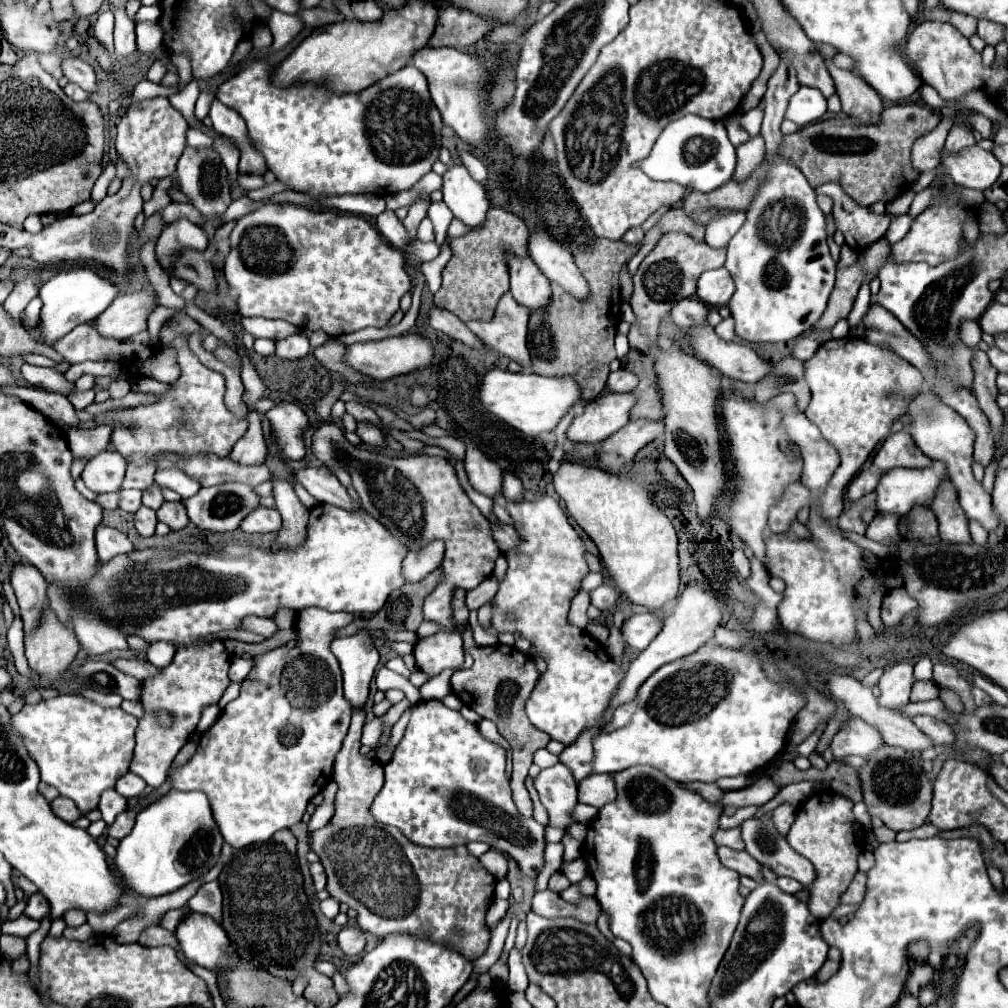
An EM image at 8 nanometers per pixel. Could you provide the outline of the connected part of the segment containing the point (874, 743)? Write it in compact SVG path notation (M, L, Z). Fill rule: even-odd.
M850 716L848 722L836 732L830 750L836 762L846 762L848 756L870 756L884 746L884 740L872 724L866 724L862 718Z

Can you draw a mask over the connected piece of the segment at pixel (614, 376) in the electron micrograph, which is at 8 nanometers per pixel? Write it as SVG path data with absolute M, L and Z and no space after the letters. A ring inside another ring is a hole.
M616 370L610 374L608 378L608 390L612 392L630 392L638 386L638 376L634 376L632 372L628 370Z

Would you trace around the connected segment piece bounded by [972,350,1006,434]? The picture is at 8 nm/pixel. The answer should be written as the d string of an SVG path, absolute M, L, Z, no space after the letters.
M976 350L976 356L974 356L974 396L982 408L982 412L986 414L986 418L990 420L990 426L996 434L1002 432L1004 428L1004 414L1002 410L998 408L996 404L996 396L998 396L998 388L996 388L996 368L990 364L988 360L988 354L982 352L982 350Z

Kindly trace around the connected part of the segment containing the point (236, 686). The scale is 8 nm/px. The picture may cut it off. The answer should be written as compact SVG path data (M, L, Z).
M232 682L228 688L226 688L226 692L224 692L224 696L220 698L220 702L218 702L218 706L220 708L224 708L230 700L234 700L234 698L238 698L238 694L240 694L240 686L242 686L242 682Z

